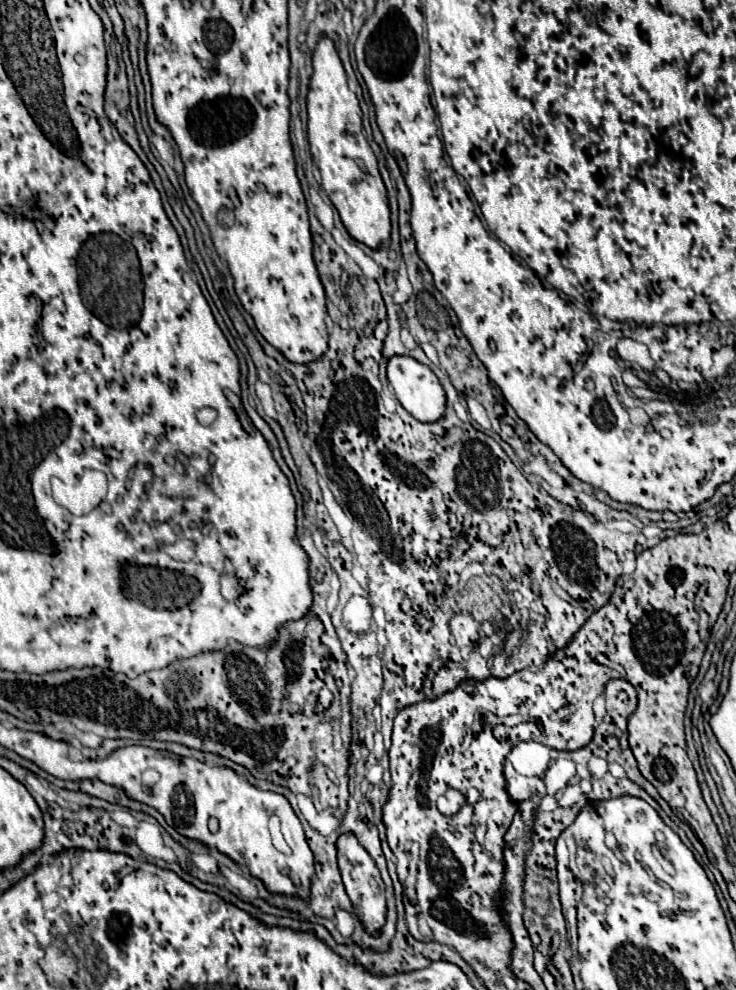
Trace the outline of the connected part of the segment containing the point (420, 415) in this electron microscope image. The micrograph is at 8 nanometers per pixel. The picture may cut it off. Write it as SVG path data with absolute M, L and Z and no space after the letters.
M393 356L387 366L387 378L395 390L397 400L419 422L437 422L445 416L445 390L429 366L409 356Z

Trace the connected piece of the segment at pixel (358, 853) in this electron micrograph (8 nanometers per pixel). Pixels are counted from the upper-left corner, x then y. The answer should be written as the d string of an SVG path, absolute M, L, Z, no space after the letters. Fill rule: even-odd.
M343 834L339 836L337 842L337 850L339 850L339 870L343 876L343 884L347 890L347 896L353 904L353 914L361 920L363 928L371 934L377 936L379 930L385 924L387 918L387 902L385 902L385 884L381 880L381 874L373 862L373 858L359 846L357 838L353 834Z

